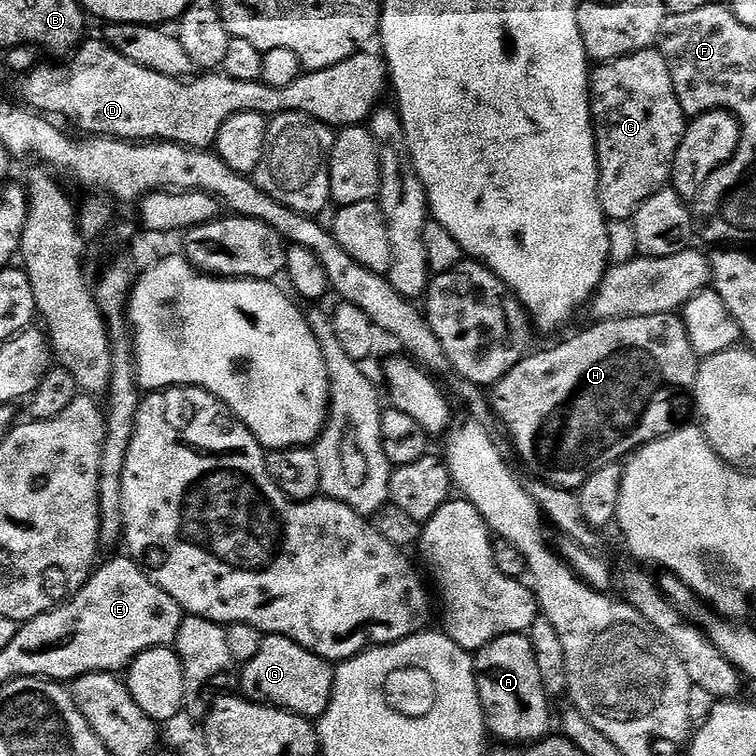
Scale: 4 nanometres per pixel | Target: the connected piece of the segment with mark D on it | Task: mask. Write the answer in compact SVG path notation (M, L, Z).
M100 38L85 39L75 49L72 58L68 68L37 66L27 73L23 77L23 103L41 114L57 112L68 120L76 120L84 134L115 136L118 140L133 142L167 142L205 150L215 145L218 130L222 130L222 122L239 112L256 112L265 118L281 116L284 112L305 112L336 130L345 126L363 125L381 107L383 100L380 99L383 98L384 91L387 93L390 88L388 64L383 55L376 53L375 56L372 50L359 52L357 56L346 58L346 62L335 64L326 70L305 71L294 82L290 82L290 86L281 88L266 86L263 80L238 82L238 78L230 78L220 70L208 70L187 79L168 77L132 62Z

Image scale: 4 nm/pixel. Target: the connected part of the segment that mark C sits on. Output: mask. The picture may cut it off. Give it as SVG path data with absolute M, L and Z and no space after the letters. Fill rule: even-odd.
M659 47L597 63L590 72L588 101L592 107L592 130L596 133L596 162L600 165L600 205L608 220L631 220L646 198L658 194L671 181L672 163L686 127L670 66Z

